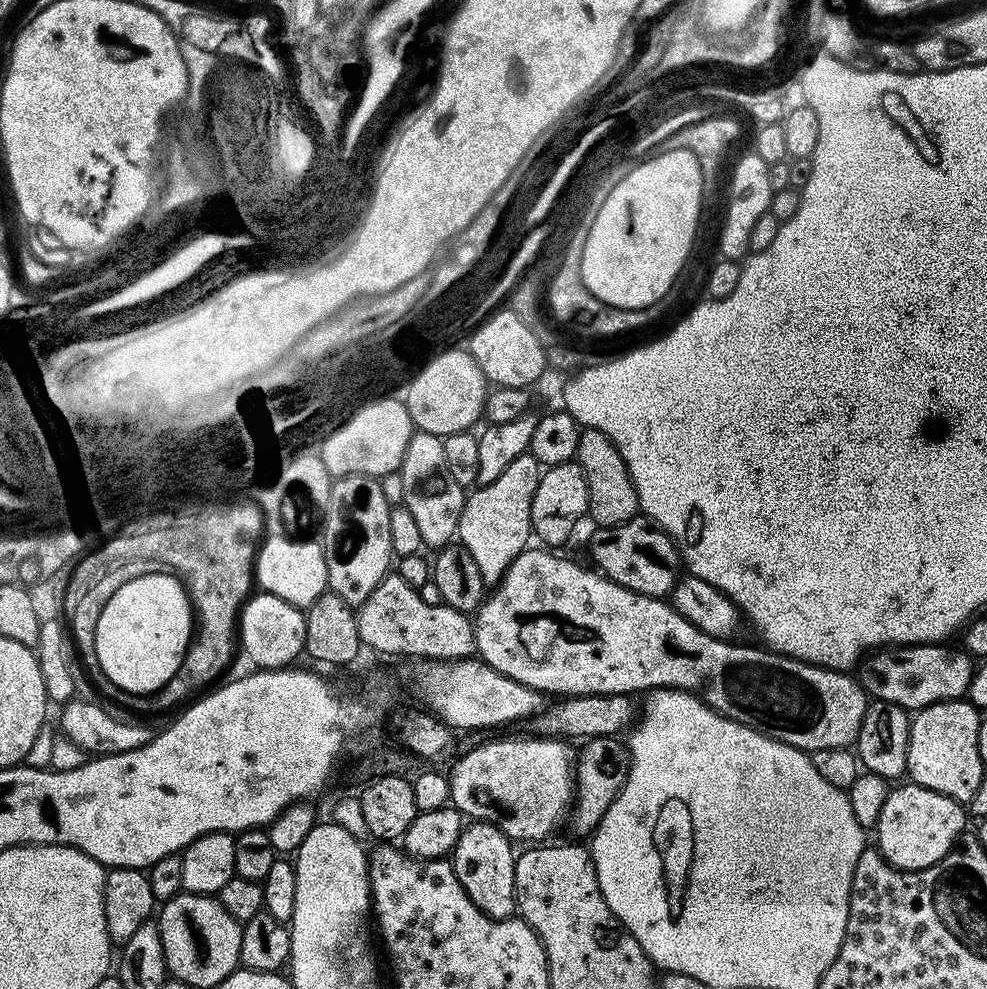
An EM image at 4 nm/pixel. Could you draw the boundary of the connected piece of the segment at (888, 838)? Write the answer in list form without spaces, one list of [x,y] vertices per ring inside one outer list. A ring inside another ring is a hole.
[[[905,782],[901,788],[893,787],[888,793],[886,798],[886,806],[882,806],[882,818],[878,818],[874,829],[874,835],[876,835],[876,840],[874,840],[875,847],[879,848],[880,853],[884,855],[884,860],[887,864],[892,864],[895,868],[901,868],[902,870],[910,870],[911,872],[917,872],[922,870],[926,866],[934,866],[943,856],[948,855],[949,852],[953,851],[954,845],[961,839],[962,833],[965,831],[964,828],[964,812],[966,816],[966,808],[963,803],[959,800],[951,800],[948,796],[943,796],[938,794],[934,790],[929,788],[924,788],[921,784],[913,784],[911,782]]]

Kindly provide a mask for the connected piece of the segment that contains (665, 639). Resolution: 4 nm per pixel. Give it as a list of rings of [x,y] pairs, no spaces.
[[[529,546],[524,549],[514,562],[506,570],[506,574],[500,579],[499,584],[491,589],[490,595],[480,605],[474,616],[474,627],[476,635],[476,649],[479,659],[485,664],[489,664],[495,672],[501,672],[503,676],[509,676],[511,680],[516,680],[519,684],[525,684],[528,688],[533,688],[545,694],[551,694],[556,698],[567,698],[569,696],[622,696],[625,694],[647,693],[654,688],[680,688],[684,692],[690,692],[693,696],[700,697],[709,708],[719,712],[720,715],[737,720],[740,724],[746,725],[762,733],[763,736],[775,735],[776,739],[784,744],[789,744],[795,748],[804,748],[804,688],[856,688],[857,677],[844,670],[835,668],[819,668],[817,664],[806,664],[797,662],[792,656],[784,656],[780,652],[774,652],[767,647],[751,648],[748,644],[732,644],[731,639],[719,640],[717,636],[706,634],[698,630],[682,614],[673,610],[671,603],[667,599],[659,596],[647,596],[638,594],[629,588],[623,588],[620,584],[615,584],[613,580],[608,580],[601,576],[599,572],[591,567],[582,568],[572,560],[567,560],[564,556],[555,556],[555,551],[544,546]]]

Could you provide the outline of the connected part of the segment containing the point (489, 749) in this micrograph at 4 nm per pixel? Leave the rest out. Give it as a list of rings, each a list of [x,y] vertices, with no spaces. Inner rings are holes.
[[[523,735],[488,740],[470,749],[448,776],[452,795],[450,804],[464,818],[492,823],[513,842],[544,842],[563,820],[565,823],[574,803],[574,748],[567,739]]]

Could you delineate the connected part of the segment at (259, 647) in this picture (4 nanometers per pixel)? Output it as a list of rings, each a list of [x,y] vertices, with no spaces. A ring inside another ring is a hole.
[[[261,591],[259,595],[253,595],[240,613],[238,640],[242,645],[242,652],[256,663],[253,665],[264,670],[289,667],[293,662],[299,661],[296,659],[305,651],[305,613],[296,605],[269,592]]]

